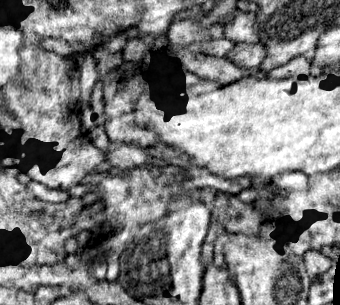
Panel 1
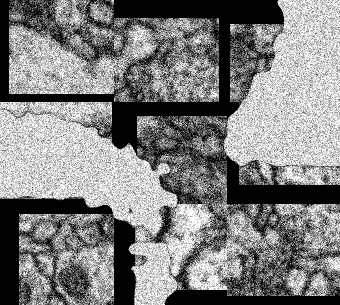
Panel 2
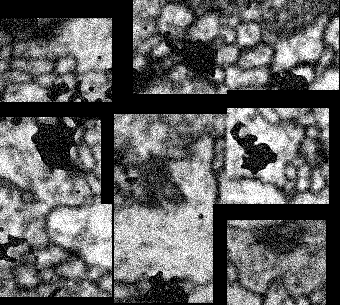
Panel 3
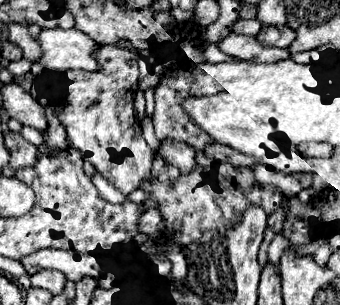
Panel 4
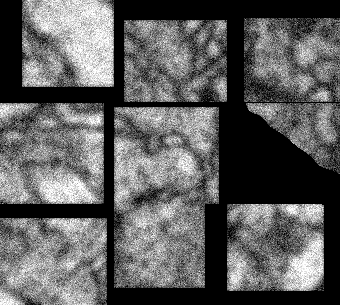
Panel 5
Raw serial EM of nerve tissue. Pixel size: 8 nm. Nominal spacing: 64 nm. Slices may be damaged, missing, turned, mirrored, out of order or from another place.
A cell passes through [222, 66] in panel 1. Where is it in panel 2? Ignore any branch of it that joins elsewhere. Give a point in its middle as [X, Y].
[96, 37]

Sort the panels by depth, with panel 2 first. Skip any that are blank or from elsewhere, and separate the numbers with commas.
2, 5, 3, 4, 1

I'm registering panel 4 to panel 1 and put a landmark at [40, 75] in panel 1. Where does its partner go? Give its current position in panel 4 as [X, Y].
[99, 61]

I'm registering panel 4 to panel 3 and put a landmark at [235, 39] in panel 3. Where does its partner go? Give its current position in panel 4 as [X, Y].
[262, 15]

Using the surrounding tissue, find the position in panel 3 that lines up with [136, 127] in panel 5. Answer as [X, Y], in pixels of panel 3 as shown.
[6, 188]

